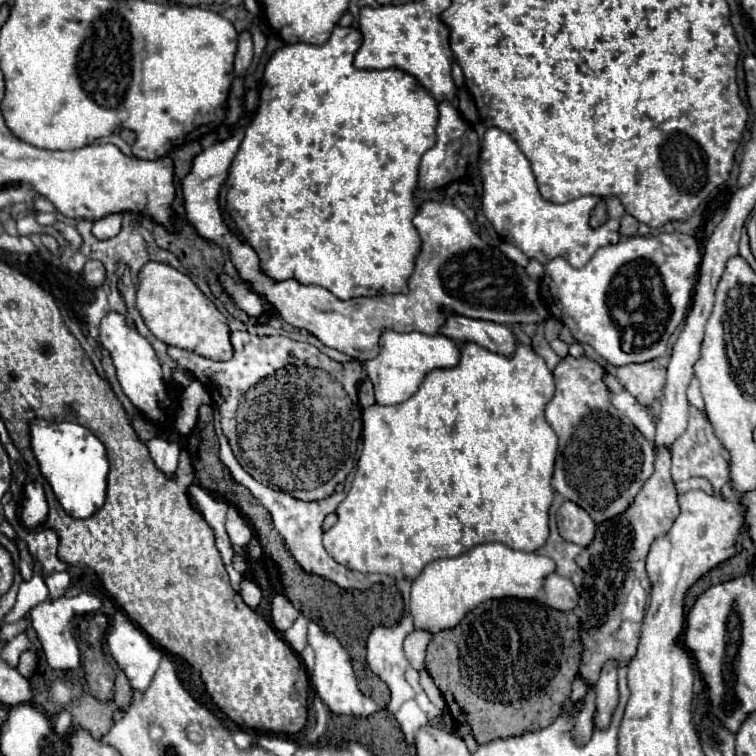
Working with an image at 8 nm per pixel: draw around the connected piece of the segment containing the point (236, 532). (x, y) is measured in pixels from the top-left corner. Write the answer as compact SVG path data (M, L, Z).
M228 508L226 532L230 536L230 542L234 546L240 546L240 548L244 548L250 542L250 538L252 538L252 528L248 526L246 518L236 508Z

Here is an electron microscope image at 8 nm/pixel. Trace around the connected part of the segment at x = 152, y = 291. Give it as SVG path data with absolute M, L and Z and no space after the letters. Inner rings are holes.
M148 262L140 270L136 306L148 326L148 330L164 344L196 352L210 360L230 360L230 328L226 316L215 304L182 272L162 262Z

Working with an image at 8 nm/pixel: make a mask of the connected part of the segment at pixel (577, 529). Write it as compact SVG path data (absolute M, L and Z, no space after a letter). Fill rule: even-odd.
M564 502L558 510L558 530L560 536L572 544L578 546L588 546L594 540L594 530L596 524L594 520L588 516L586 510L582 510L578 504L574 502Z

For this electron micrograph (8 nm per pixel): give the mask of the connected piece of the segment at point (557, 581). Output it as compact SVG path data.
M550 574L544 580L544 600L556 610L570 612L578 604L578 590L568 578L560 574Z

